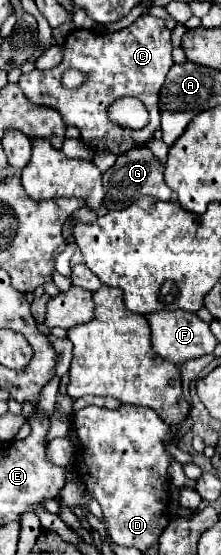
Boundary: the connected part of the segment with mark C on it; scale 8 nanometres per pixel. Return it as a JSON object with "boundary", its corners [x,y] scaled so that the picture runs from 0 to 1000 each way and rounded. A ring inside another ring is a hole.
{"boundary":[[[629,29],[584,50],[457,61],[412,54],[330,54],[294,72],[294,101],[285,112],[231,126],[149,126],[104,133],[86,155],[113,173],[176,191],[249,195],[303,227],[348,227],[367,234],[367,249],[421,270],[502,270],[520,277],[557,277],[602,263],[638,263],[692,249],[692,238],[724,231],[719,171],[747,148],[747,137],[783,115],[774,105],[774,58],[729,32]],[[303,126],[367,126],[394,144],[357,159],[294,159],[276,141]],[[602,173],[629,177],[665,202],[674,223],[656,234],[566,234],[511,216],[493,216],[493,187],[529,177]]]}

